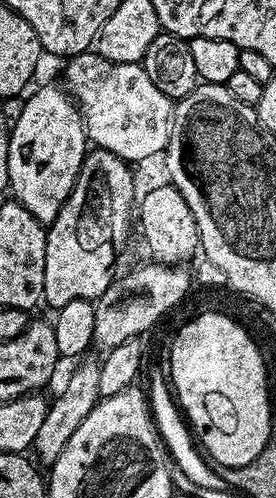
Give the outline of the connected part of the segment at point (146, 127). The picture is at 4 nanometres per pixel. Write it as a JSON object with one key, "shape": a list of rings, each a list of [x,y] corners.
{"shape":[[[89,50],[71,57],[67,64],[68,69],[64,72],[63,83],[72,99],[76,101],[84,118],[84,131],[95,147],[105,148],[107,152],[112,152],[118,158],[129,162],[148,160],[156,155],[159,157],[167,149],[174,102],[166,94],[162,94],[162,90],[158,90],[154,82],[150,82],[143,63],[110,62],[102,58],[99,52]]]}

